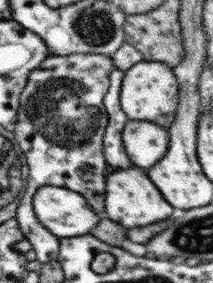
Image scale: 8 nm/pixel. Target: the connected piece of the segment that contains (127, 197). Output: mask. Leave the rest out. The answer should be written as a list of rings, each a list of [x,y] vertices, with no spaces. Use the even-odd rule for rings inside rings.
[[[133,166],[129,169],[108,170],[106,175],[106,199],[104,202],[105,212],[109,220],[125,226],[125,228],[135,228],[135,226],[147,226],[153,222],[159,222],[161,218],[169,218],[173,214],[173,208],[161,198],[159,190],[155,188],[152,180],[147,178],[147,174],[139,167]]]

